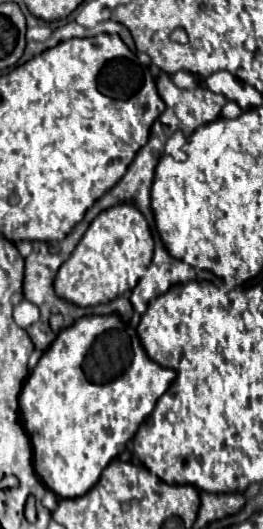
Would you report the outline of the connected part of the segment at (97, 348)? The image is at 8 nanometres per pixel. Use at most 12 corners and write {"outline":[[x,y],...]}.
{"outline":[[118,315],[60,331],[18,397],[34,471],[88,493],[172,381]]}

